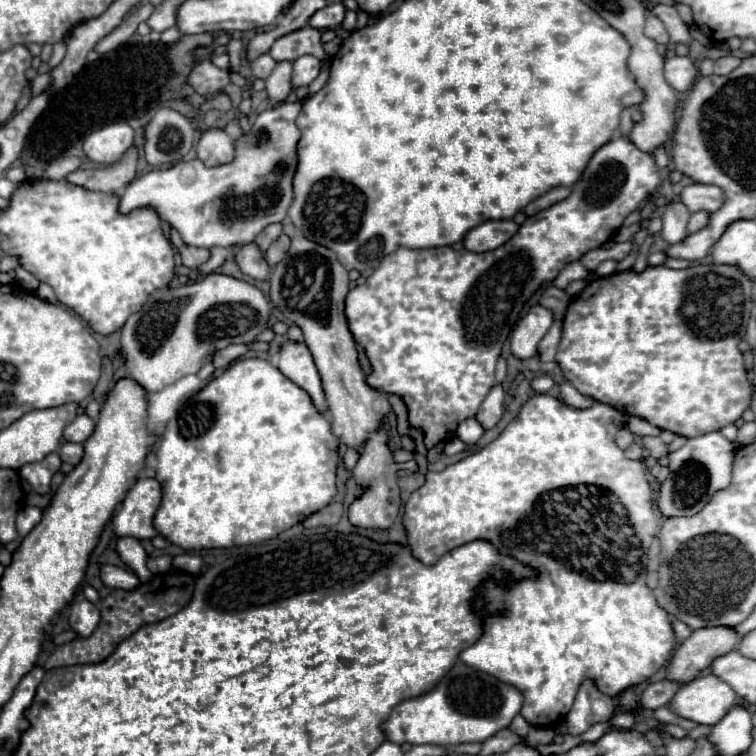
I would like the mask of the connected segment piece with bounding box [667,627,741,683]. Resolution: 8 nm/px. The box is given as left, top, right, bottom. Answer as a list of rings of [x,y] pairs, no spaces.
[[[705,627],[691,633],[689,639],[681,643],[675,651],[673,661],[667,671],[667,679],[689,683],[701,669],[707,669],[711,661],[735,649],[739,633],[733,627]]]

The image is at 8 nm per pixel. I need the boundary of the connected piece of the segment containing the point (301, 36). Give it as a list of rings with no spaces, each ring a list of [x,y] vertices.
[[[301,27],[293,33],[287,33],[283,37],[279,37],[271,49],[269,55],[275,61],[295,61],[301,55],[313,55],[317,59],[325,59],[325,51],[321,45],[321,33],[313,27]]]

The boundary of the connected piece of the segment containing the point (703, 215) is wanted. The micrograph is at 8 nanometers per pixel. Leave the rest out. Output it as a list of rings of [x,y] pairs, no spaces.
[[[697,211],[689,217],[689,233],[695,233],[699,229],[703,229],[707,225],[707,219],[709,219],[709,213],[707,211]]]

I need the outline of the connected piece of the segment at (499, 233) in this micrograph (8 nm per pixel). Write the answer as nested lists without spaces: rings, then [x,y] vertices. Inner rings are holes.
[[[485,221],[477,225],[477,229],[471,229],[465,235],[463,247],[475,253],[491,251],[495,247],[501,247],[505,241],[509,241],[509,237],[513,237],[517,229],[519,227],[513,221]]]

